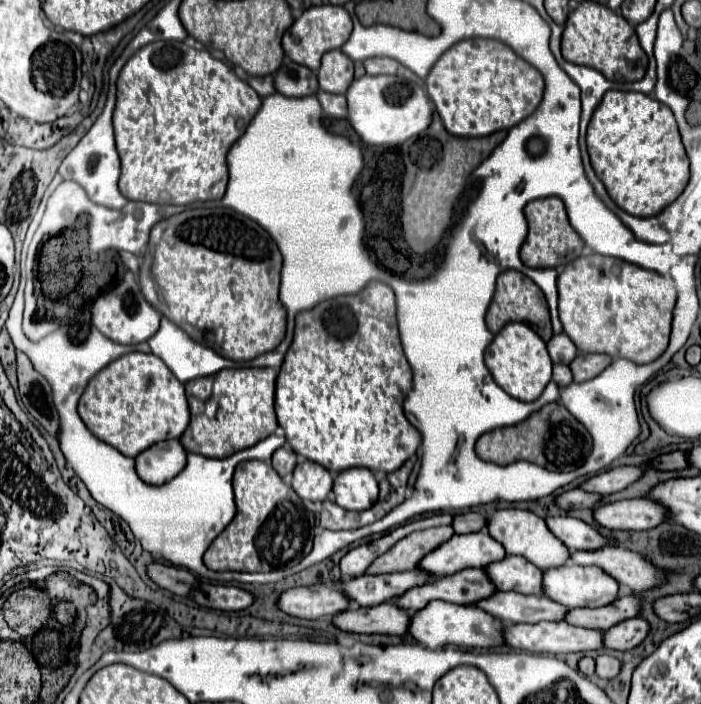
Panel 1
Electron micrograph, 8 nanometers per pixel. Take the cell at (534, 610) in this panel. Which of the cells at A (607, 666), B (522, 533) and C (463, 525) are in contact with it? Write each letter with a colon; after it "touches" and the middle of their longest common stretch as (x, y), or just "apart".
A: apart
B: apart
C: apart

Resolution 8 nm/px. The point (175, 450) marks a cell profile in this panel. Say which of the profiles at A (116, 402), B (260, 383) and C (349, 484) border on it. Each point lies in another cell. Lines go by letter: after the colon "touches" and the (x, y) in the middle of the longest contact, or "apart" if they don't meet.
A: touches (149, 446)
B: touches (183, 446)
C: apart

